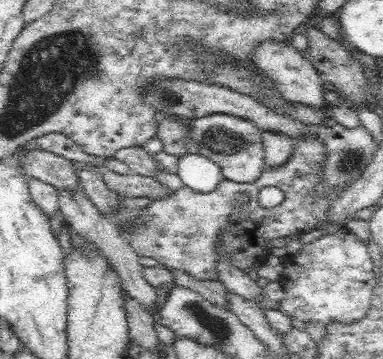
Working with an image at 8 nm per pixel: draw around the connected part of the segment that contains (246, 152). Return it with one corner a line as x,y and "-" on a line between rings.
214,113
191,121
191,138
198,144
199,154
213,160
224,179
237,183
254,182
264,169
264,143
261,130
248,119

